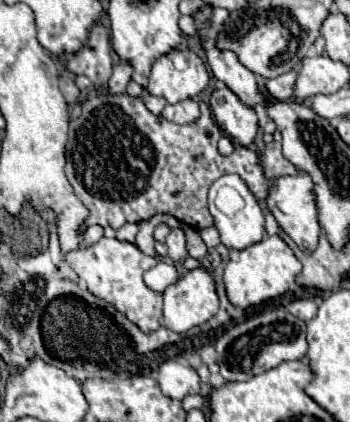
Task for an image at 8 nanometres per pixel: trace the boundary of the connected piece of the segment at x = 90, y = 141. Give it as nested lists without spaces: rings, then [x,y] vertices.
[[[98,94],[96,98],[88,98],[82,104],[82,116],[70,122],[70,138],[66,146],[66,176],[76,190],[76,196],[90,208],[90,216],[84,224],[84,228],[92,224],[100,226],[112,226],[118,230],[126,222],[142,222],[152,218],[154,214],[170,214],[178,218],[180,222],[192,226],[192,228],[210,228],[212,214],[208,212],[206,196],[210,184],[224,176],[224,174],[238,174],[250,192],[264,200],[268,196],[268,190],[272,182],[286,174],[298,174],[296,166],[292,166],[280,150],[278,142],[266,145],[263,155],[258,155],[254,150],[246,146],[236,146],[236,150],[230,156],[222,156],[218,152],[218,140],[220,140],[220,128],[214,124],[208,110],[202,108],[202,116],[188,126],[180,126],[174,122],[168,122],[156,114],[152,114],[140,98],[124,94]]]

